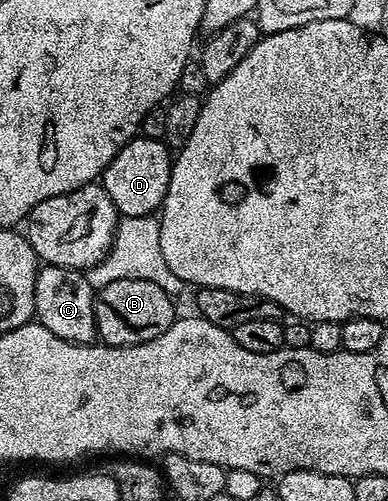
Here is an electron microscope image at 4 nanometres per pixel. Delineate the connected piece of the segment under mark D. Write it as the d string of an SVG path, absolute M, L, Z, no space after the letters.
M138 134L114 156L101 176L100 183L112 198L119 215L148 216L163 207L166 190L169 189L172 161L171 151L163 140L143 134Z

